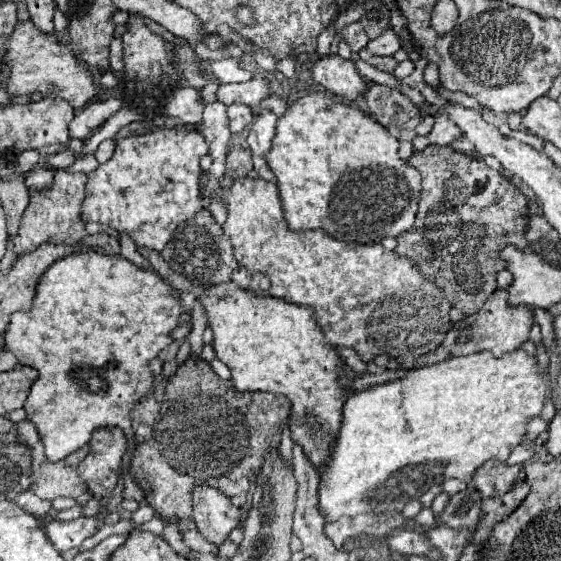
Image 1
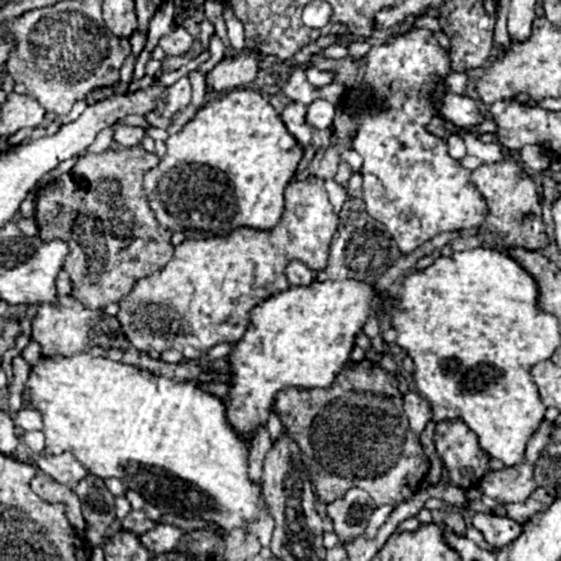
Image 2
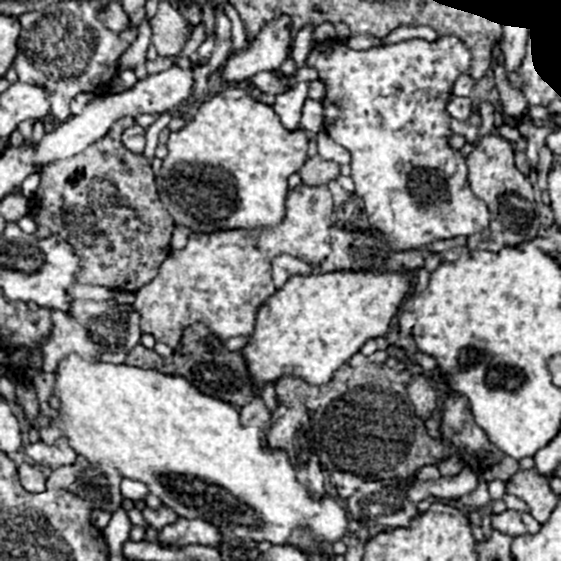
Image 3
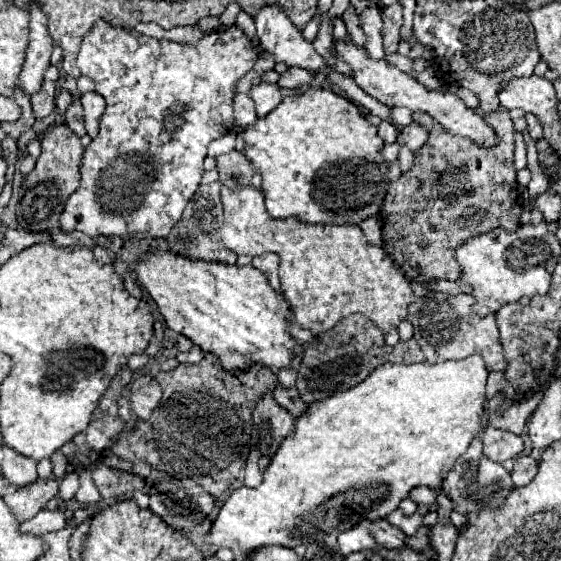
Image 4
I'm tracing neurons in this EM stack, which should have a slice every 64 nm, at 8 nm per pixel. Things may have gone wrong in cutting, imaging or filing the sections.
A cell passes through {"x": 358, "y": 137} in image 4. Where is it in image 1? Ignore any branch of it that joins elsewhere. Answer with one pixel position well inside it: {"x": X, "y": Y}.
{"x": 336, "y": 170}

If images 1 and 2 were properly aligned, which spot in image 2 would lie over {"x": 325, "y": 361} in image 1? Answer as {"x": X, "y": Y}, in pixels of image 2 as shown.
{"x": 235, "y": 361}

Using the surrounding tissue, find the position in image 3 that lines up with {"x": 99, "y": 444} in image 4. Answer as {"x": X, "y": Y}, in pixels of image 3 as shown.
{"x": 467, "y": 441}

